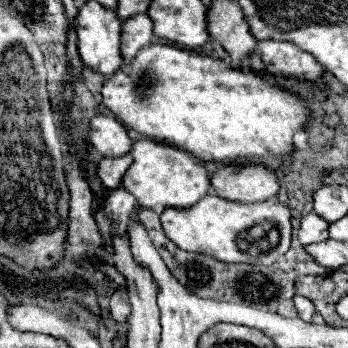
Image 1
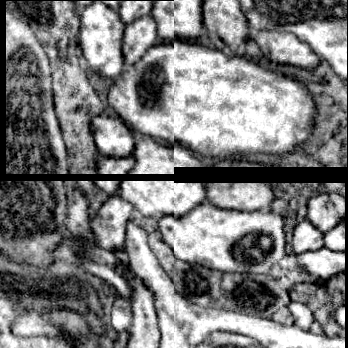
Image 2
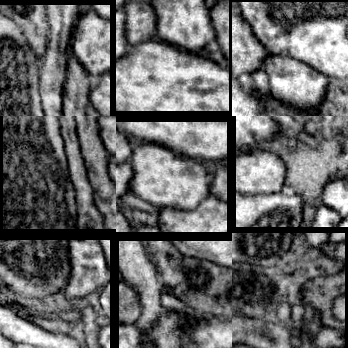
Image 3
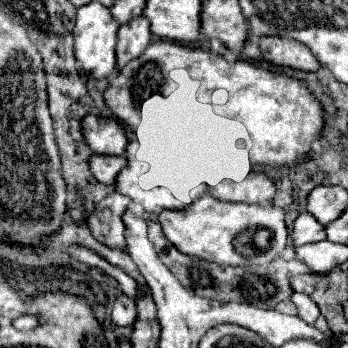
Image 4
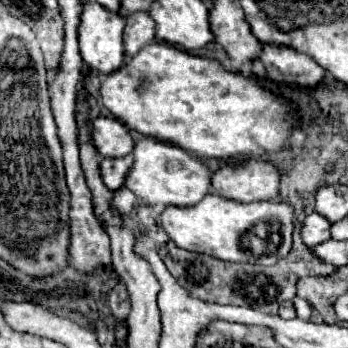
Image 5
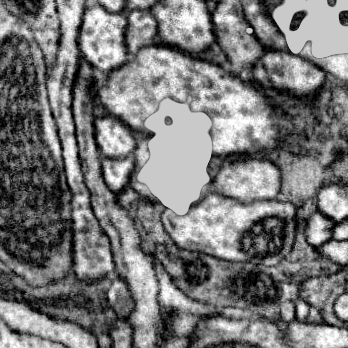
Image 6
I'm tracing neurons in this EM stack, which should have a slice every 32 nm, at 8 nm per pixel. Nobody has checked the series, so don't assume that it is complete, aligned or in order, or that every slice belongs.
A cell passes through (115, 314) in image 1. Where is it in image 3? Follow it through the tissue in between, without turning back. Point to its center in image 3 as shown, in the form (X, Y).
(126, 303)

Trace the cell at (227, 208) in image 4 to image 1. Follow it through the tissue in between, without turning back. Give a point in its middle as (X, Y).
(260, 233)

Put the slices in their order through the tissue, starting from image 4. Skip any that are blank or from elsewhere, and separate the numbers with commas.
4, 2, 1, 5, 6, 3

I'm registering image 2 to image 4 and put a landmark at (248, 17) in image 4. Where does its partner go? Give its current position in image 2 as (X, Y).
(246, 10)

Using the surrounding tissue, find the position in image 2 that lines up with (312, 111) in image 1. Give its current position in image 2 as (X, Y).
(310, 104)

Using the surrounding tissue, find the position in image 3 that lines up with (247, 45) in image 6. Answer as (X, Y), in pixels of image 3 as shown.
(247, 46)

